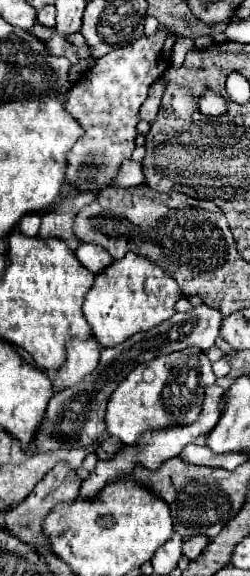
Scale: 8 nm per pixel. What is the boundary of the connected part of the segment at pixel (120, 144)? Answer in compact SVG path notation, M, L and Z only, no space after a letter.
M158 27L154 37L140 37L128 47L110 51L100 57L92 69L70 89L66 111L72 113L84 127L84 137L68 153L66 181L80 191L100 191L116 177L122 161L130 159L136 139L138 109L148 97L150 85L170 65L170 51L176 35L166 27Z

